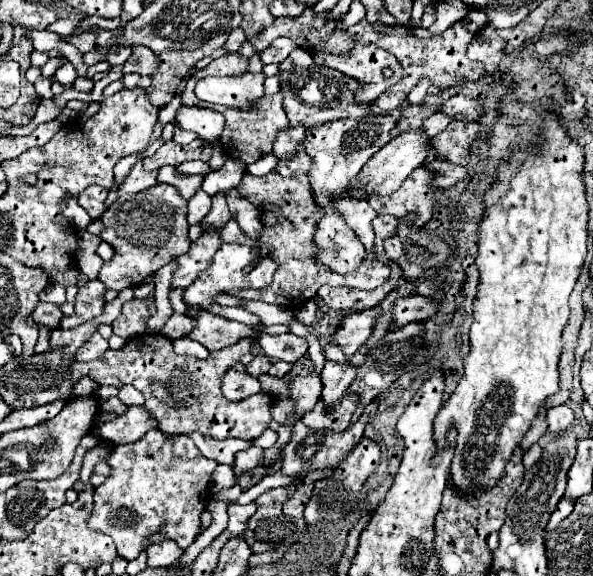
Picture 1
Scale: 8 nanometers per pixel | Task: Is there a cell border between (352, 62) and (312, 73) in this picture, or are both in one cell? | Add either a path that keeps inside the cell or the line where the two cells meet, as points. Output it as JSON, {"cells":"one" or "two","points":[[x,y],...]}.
{"cells":"two","points":[[312,56],[316,64],[335,68],[346,74],[347,77],[363,82],[364,87],[356,94],[355,99],[359,103],[373,102]]}

